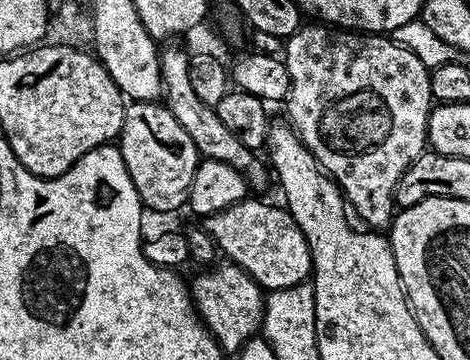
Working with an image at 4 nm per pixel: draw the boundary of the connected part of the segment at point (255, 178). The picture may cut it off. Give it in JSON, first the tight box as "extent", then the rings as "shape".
{"extent":[158,43,268,190],"shape":[[[174,43],[167,44],[165,47],[167,49],[163,48],[158,58],[162,72],[162,91],[164,104],[172,111],[176,123],[180,123],[180,127],[184,127],[184,131],[188,131],[192,143],[196,143],[199,154],[205,160],[228,163],[233,169],[242,173],[251,190],[265,190],[268,185],[266,183],[267,162],[263,158],[261,161],[255,150],[244,147],[244,143],[240,143],[240,139],[236,139],[236,135],[232,135],[232,131],[228,131],[228,127],[224,127],[224,123],[220,123],[220,115],[215,106],[200,103],[200,98],[192,88],[192,78],[188,76],[190,53],[187,50],[177,49]]]}

